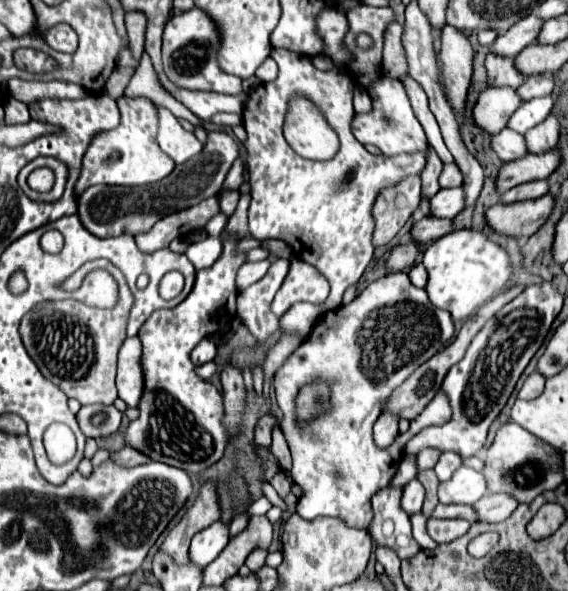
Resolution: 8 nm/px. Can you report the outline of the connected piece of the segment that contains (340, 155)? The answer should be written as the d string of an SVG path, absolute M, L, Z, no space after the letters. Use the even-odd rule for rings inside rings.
M273 50L271 56L279 66L277 80L259 84L249 94L243 110L243 126L249 134L245 142L251 178L249 230L261 240L277 238L287 242L297 258L313 264L331 284L325 308L333 310L341 304L343 292L359 282L371 262L371 236L375 230L371 208L375 196L407 176L419 176L427 164L427 152L401 154L395 158L371 156L351 132L351 120L355 116L355 82L351 82L351 76L341 68L319 72L307 56L289 50ZM295 98L311 100L337 132L341 148L331 160L303 158L287 144L283 124L287 108Z

